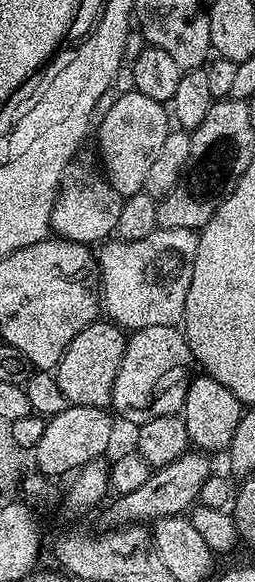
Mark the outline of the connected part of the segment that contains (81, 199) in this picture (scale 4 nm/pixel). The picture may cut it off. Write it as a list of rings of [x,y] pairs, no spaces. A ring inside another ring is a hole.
[[[76,157],[70,160],[67,168],[63,170],[63,180],[59,183],[59,189],[51,209],[51,231],[58,238],[67,239],[70,243],[96,245],[95,243],[100,242],[99,244],[102,244],[116,234],[118,218],[125,199],[124,196],[117,193],[117,189],[113,189],[111,182],[107,180],[107,176],[94,162],[91,164],[89,160],[83,158]]]

